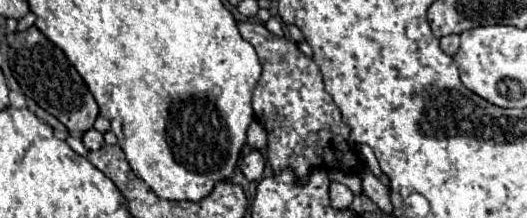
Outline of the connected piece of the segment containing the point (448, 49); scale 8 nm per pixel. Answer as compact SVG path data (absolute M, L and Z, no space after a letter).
M447 35L441 39L441 49L447 53L447 55L455 55L459 51L459 35Z

